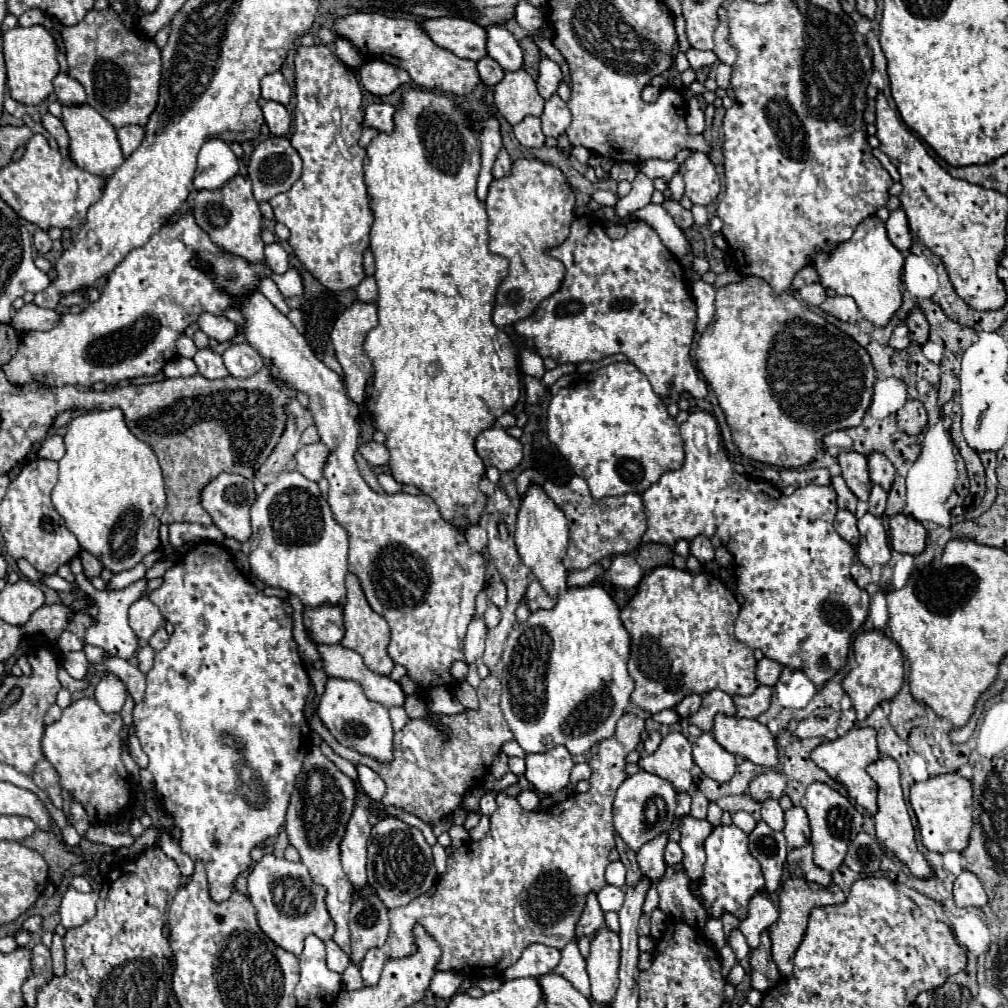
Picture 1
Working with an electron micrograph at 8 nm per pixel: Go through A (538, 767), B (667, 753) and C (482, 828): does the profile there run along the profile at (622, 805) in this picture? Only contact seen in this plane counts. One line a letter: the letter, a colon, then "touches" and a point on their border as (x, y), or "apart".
A: apart
B: touches (661, 777)
C: apart

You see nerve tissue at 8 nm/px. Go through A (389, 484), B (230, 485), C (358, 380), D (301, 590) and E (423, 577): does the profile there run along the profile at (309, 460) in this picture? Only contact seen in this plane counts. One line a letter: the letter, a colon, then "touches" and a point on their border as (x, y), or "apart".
A: apart
B: apart
C: apart
D: touches (304, 475)
E: touches (325, 457)

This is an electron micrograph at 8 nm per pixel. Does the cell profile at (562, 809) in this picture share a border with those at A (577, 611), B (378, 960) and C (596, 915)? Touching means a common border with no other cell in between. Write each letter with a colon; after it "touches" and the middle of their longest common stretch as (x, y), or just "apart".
A: touches (613, 733)
B: touches (387, 951)
C: touches (582, 910)

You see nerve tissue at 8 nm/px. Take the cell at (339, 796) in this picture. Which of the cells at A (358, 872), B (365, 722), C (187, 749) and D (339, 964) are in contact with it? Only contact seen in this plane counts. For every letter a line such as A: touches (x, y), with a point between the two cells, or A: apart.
A: touches (339, 852)
B: apart
C: touches (294, 786)
D: touches (340, 946)

